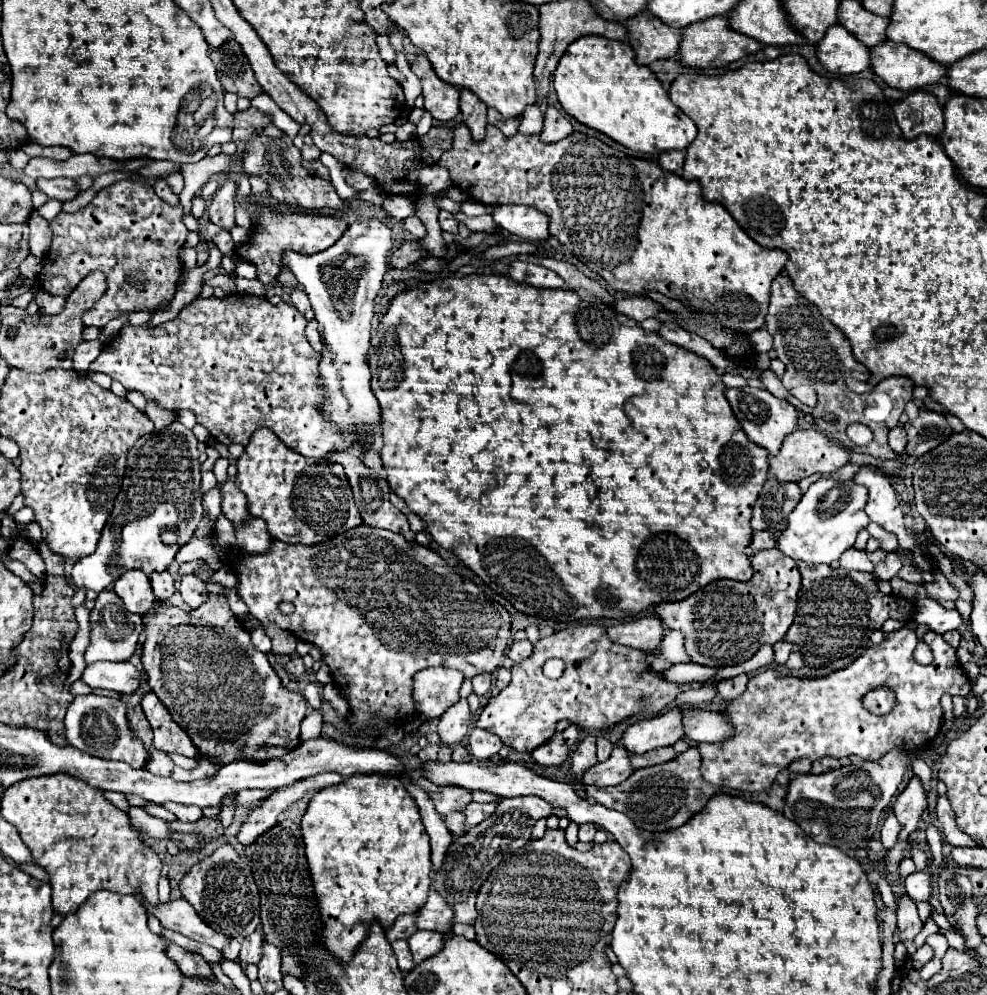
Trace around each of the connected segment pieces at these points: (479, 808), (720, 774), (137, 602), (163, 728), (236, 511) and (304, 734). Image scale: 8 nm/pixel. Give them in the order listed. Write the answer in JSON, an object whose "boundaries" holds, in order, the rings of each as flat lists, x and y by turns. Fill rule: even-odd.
{"boundaries":[[[471,801,465,807,465,827,467,829,475,827,483,819,487,819,495,811,495,807,497,807,497,803,475,803,475,801]],[[905,623,899,631,885,633,885,639,881,645,871,645,865,649,863,655,859,655,853,663,847,667,833,671,825,677,793,677,785,675,777,669,767,669,757,675,753,675,747,683,747,689,741,697,725,703,723,707,723,717,731,723,733,735,725,741,719,743,701,743,697,745,701,753,701,775,705,781,719,785,719,787,731,787,731,789,741,789,741,791,765,791,773,781,777,779,777,773,781,769,787,769,791,761,805,757,811,761,817,761,825,755,829,757,849,757,855,755,859,759,879,759,893,747,909,751,919,751,923,749,939,731,941,727,941,717,943,709,939,699,949,693,949,695,961,695,967,697,971,693,971,681,967,679,965,671,961,669,955,649,943,641,941,635,927,631,925,637,927,645,931,647,933,653,933,663,921,665,915,661,913,651,917,647,917,633,915,625],[879,685,887,685,895,691,897,695,897,705,889,715,871,715,861,707,861,697,863,689,875,689]],[[131,569,129,573,123,573,115,581,113,591,123,599,125,607,137,615,145,615,155,601,151,581,149,577,145,577,145,573,141,573,141,569]],[[153,693,143,695,141,707,155,733,153,745,159,751,175,751,185,757,197,757,199,749,189,741,189,735,173,721,171,713,163,707,163,703]],[[225,481,223,483,223,503,221,503,223,513,231,519,233,525,245,521,249,517,247,511,247,499,245,495,235,487,233,481]],[[309,711,309,715,303,719,303,729,301,729,301,741,309,741,309,739,317,739,321,735,321,723,323,723,323,715,319,715,319,711]]]}

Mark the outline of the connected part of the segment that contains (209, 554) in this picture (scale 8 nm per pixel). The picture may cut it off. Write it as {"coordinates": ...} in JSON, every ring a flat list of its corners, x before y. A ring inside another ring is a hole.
{"coordinates":[[191,539,189,543,185,543,179,553,177,553,177,561,179,563,187,563,187,561,195,561,195,559,203,559,211,569,221,569,223,563,219,561,219,555,217,555,217,549,209,543,211,539]]}

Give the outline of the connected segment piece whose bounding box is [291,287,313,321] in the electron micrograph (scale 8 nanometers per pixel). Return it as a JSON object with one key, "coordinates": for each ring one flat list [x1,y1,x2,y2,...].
{"coordinates":[[293,287,293,289,291,289,291,303,307,317,307,321,313,319,313,309,311,309,311,305,309,305,309,299,305,297,305,291,301,291,299,287]]}

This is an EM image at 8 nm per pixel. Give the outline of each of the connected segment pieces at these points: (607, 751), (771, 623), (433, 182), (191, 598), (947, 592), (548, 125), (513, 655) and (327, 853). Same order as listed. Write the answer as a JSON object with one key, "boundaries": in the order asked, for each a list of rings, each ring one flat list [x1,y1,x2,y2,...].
{"boundaries":[[[599,735,599,737,597,737,597,759,599,759,599,761,607,759,607,757,611,755,611,751,613,751,611,741,609,741,605,735]],[[777,547,759,551,750,557,753,568,753,579,747,583,721,579,705,585,705,589,699,589,699,593,689,595,685,601,675,603,661,603,655,605,655,613,659,615,661,623,669,631,681,631,685,635,685,649,693,663,707,665,707,667,725,667,725,665,737,665,741,661,747,661,757,653,757,649,765,643,777,643,783,639,787,629,791,627,797,611,797,595,801,589,801,573,793,559,785,557]],[[429,165,429,167,423,167,419,171,419,187,421,187,423,195,427,195,427,193,439,193,441,189,445,189,449,185,451,185,449,173,443,167]],[[185,575,179,583,179,593,183,597,183,601,191,607,197,609,201,603,205,603,209,599,209,591,207,585,201,577,197,575]],[[935,571,935,581,923,585,927,595,933,599,945,599,945,601,955,601,959,597,957,589,951,587,951,583,941,575,941,571]],[[547,107,545,111,545,123,543,123,543,131,541,131,541,141,543,143,555,143,561,141,563,137,567,137,573,131,569,119,555,107]],[[525,639,525,641,515,641,511,647,509,647,509,659,513,663,519,663,521,659,527,659,529,655,533,653,533,645]],[[357,773,335,787,317,791,301,819,301,833,321,907,321,943,337,959,349,961,353,957,353,951,367,937,373,921,379,921,383,929,387,929,399,915,413,913,427,901,431,889,429,835,421,825,421,815,413,797,409,797,401,779,395,775]]]}

